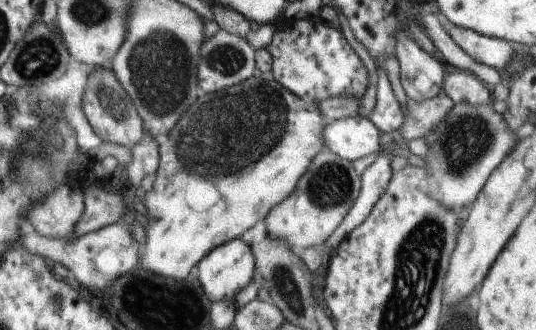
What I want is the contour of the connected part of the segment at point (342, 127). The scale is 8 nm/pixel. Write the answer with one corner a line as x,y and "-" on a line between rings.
345,117
326,124
322,139
326,150
342,159
356,161
380,151
381,133
375,125
364,117

